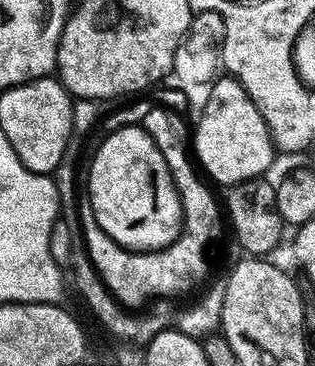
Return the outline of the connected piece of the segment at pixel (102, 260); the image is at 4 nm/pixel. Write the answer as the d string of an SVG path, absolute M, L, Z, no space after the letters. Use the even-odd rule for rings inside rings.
M173 110L172 118L174 120L169 121L167 125L171 138L168 133L162 132L156 145L159 146L159 150L165 148L163 158L169 156L167 164L173 164L173 171L170 174L173 185L177 187L177 195L181 199L181 233L175 238L175 242L171 242L165 248L157 249L156 252L134 252L120 247L107 234L107 230L99 226L95 218L95 210L91 210L89 199L81 200L79 232L80 235L81 232L85 235L84 251L89 253L89 260L101 275L102 282L109 288L109 293L126 308L134 310L140 309L154 298L174 298L173 296L179 295L180 292L191 291L208 274L209 247L212 246L213 239L220 234L221 224L223 228L222 205L213 197L214 189L202 179L191 159L190 125L185 125L184 115L180 111ZM181 144L187 147L183 152L181 152Z

